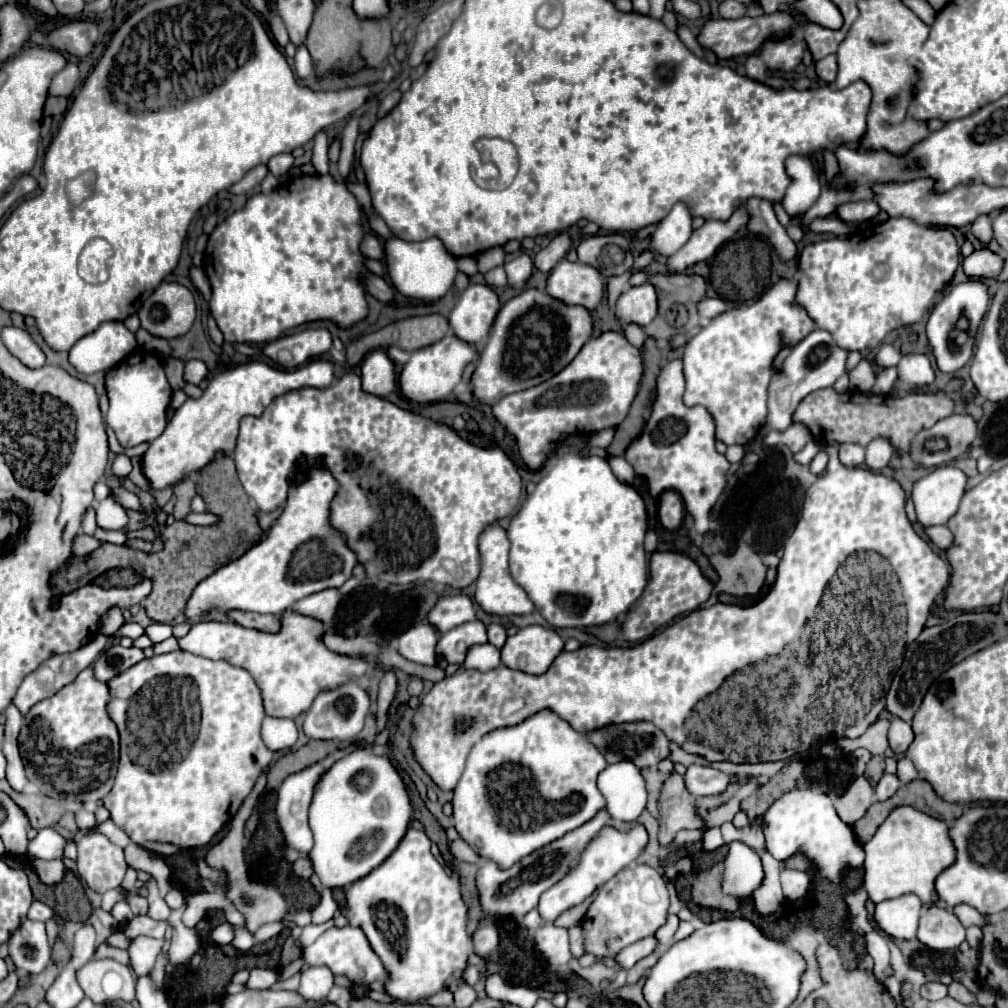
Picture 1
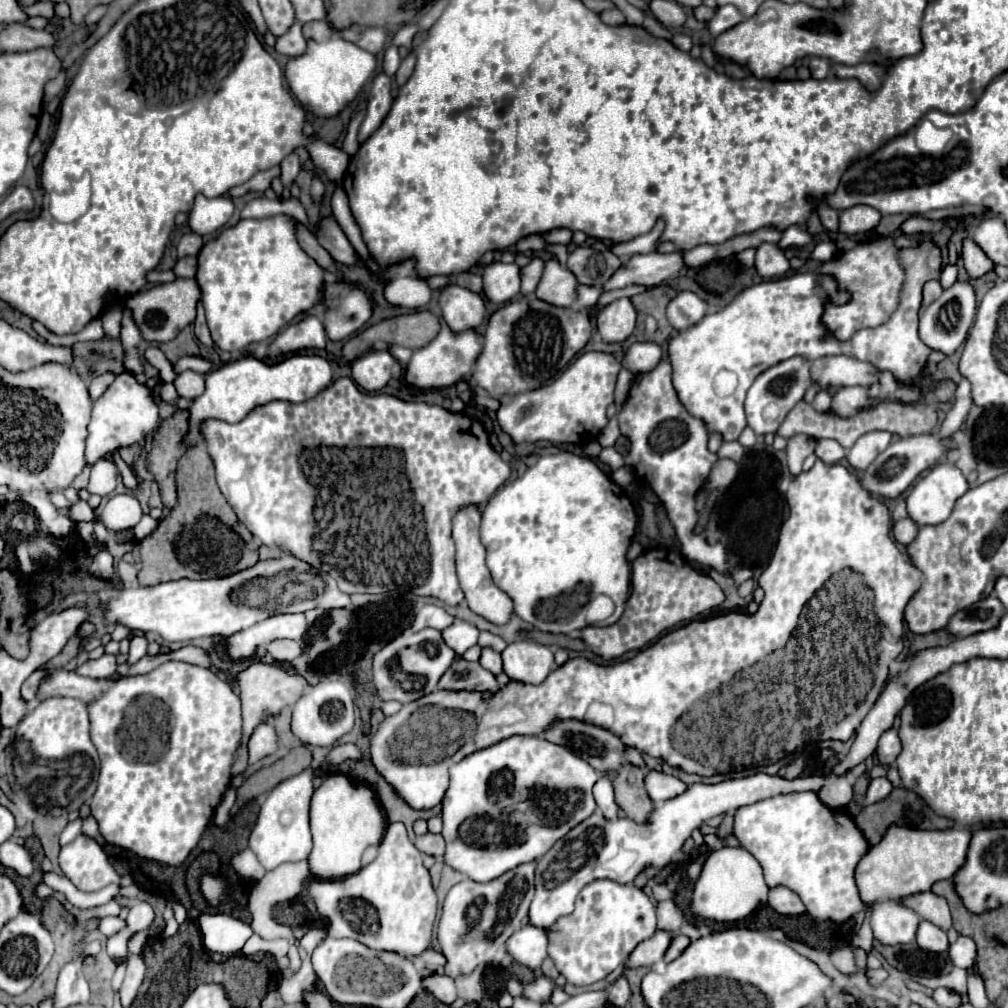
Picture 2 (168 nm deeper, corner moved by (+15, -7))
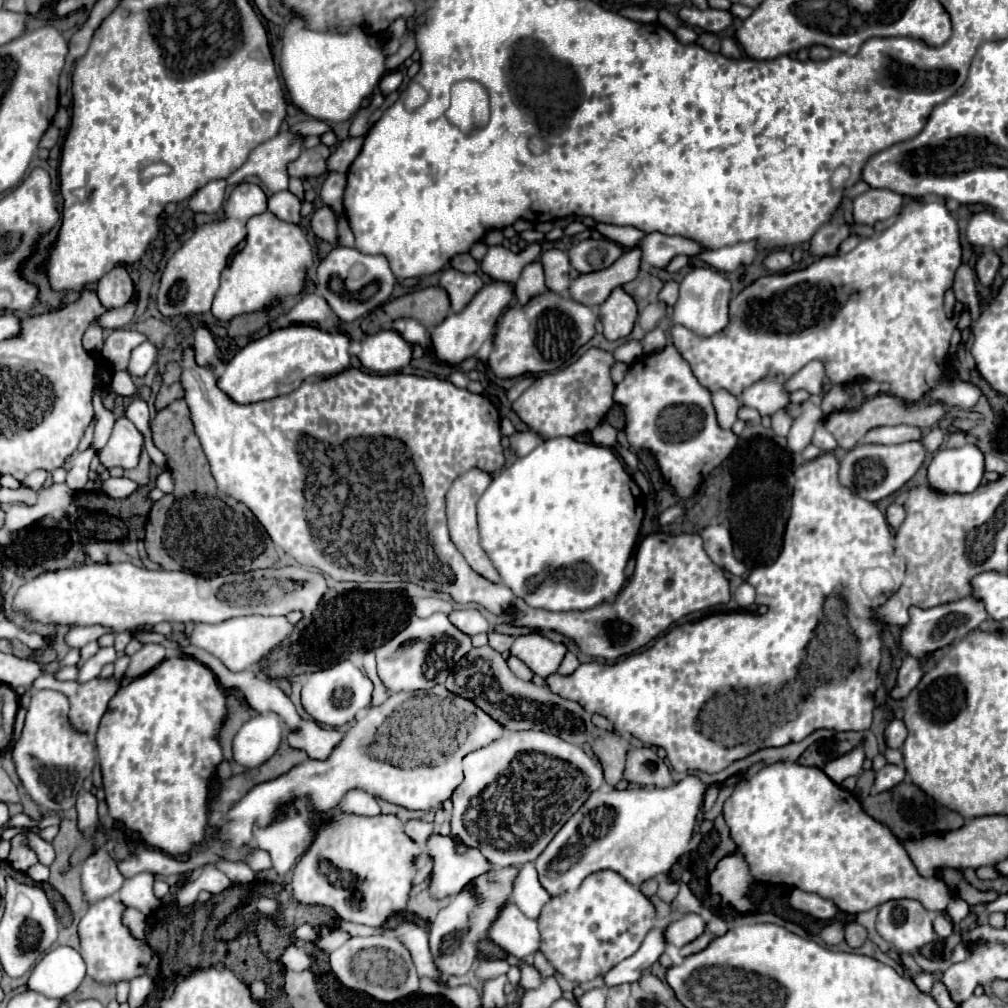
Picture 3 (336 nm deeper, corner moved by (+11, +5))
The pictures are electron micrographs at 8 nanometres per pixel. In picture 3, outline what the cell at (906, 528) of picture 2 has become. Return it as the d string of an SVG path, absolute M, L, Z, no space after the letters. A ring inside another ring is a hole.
M889 504L889 508L887 508L887 522L889 522L889 526L899 528L903 520L905 520L905 510L903 510L903 506L899 506L899 504Z

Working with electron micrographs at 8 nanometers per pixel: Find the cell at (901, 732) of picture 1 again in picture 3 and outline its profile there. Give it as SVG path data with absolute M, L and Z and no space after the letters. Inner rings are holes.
M891 720L889 726L885 728L885 740L889 748L901 748L907 738L907 728L903 720Z

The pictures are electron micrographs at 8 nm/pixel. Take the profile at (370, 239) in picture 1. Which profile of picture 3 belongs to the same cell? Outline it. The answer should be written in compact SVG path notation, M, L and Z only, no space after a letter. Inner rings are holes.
M327 206L319 208L313 214L313 218L311 218L311 230L313 230L313 234L317 238L335 244L335 240L337 240L337 232L335 232L337 230L337 218L335 218L335 212L331 208L327 208Z

